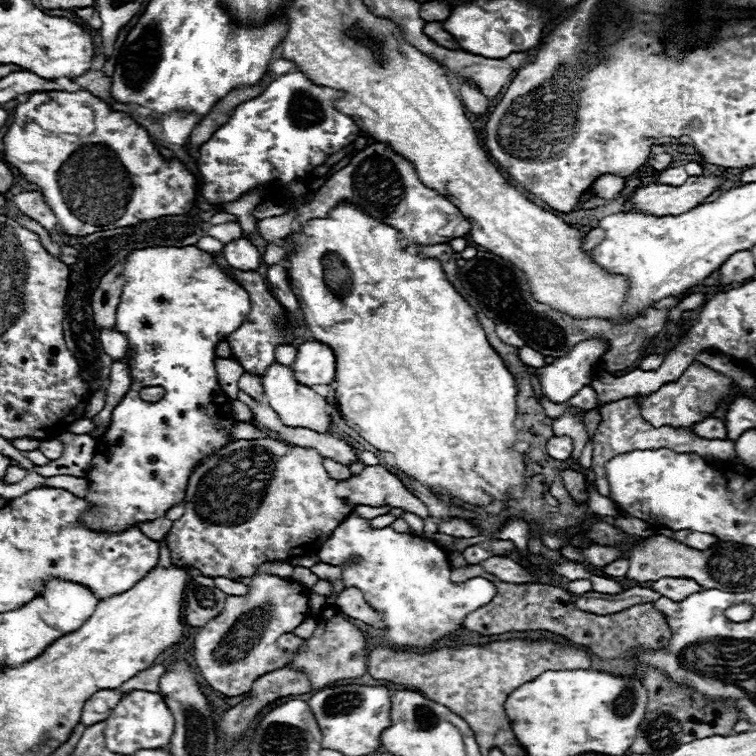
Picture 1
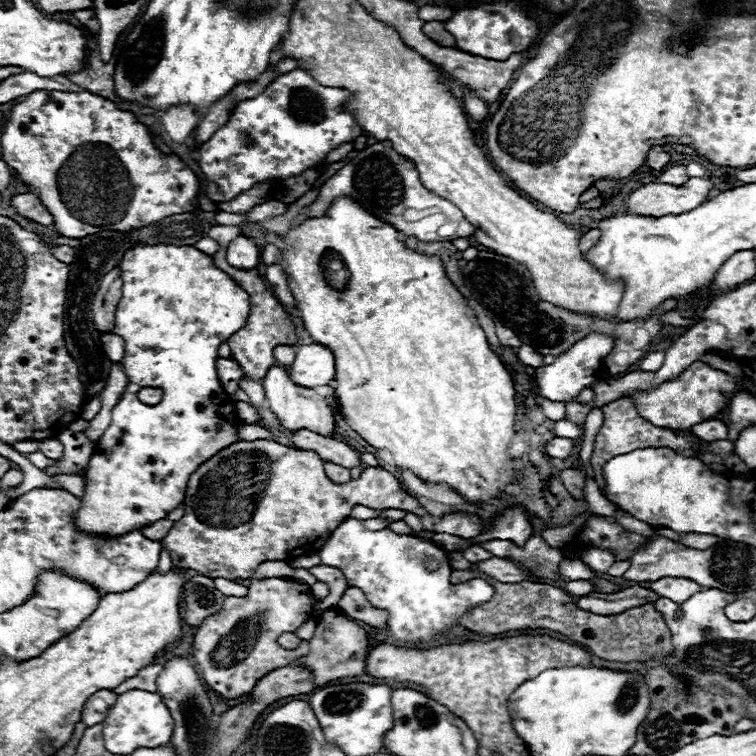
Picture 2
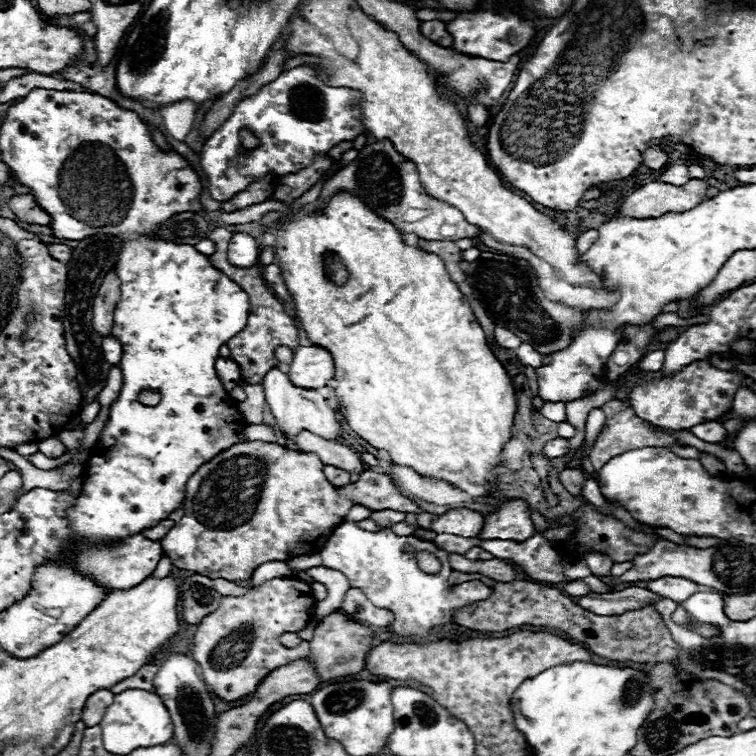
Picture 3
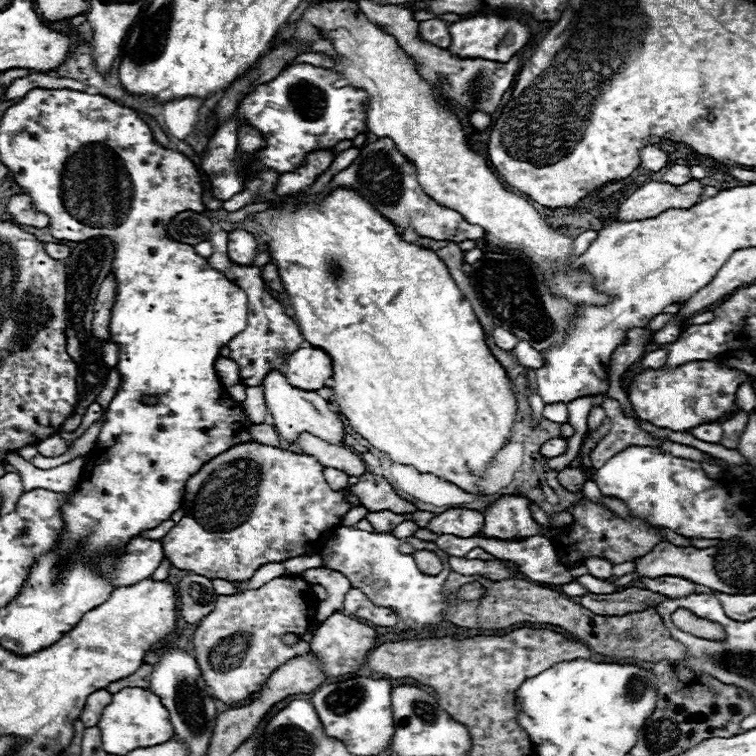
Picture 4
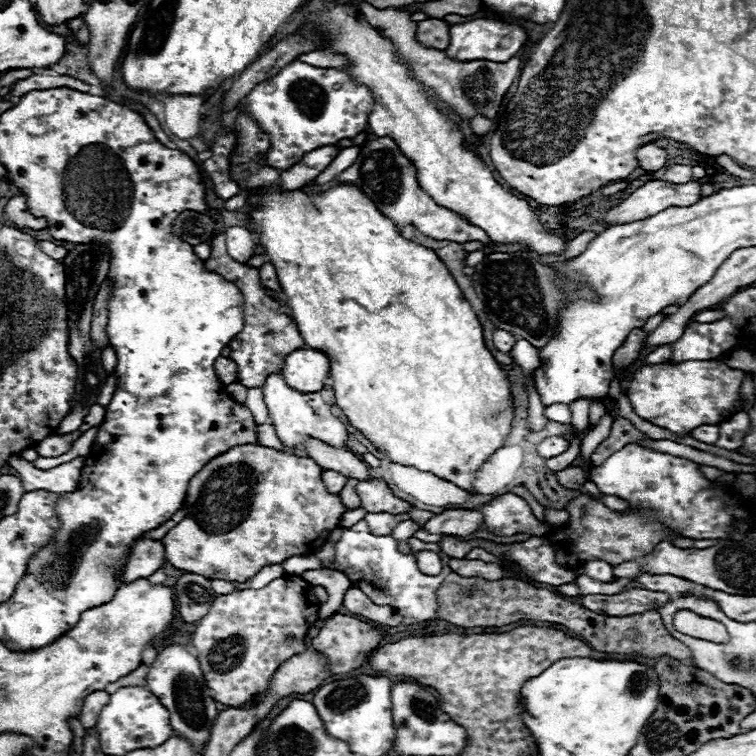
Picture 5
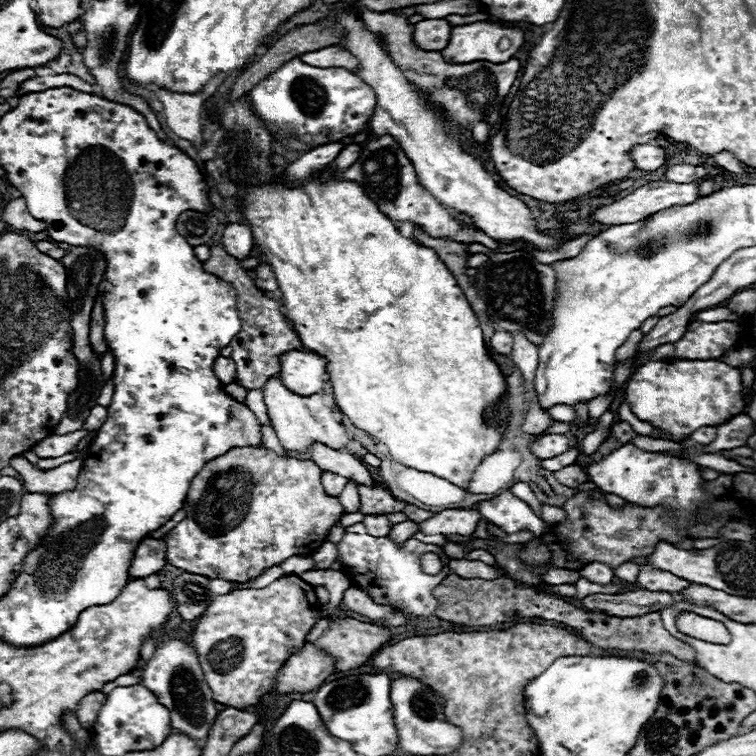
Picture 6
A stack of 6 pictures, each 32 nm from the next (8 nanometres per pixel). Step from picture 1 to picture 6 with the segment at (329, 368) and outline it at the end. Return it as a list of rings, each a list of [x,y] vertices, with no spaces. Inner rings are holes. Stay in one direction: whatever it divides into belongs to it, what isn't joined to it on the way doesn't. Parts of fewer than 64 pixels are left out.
[[[292,350],[280,356],[282,382],[300,396],[310,396],[322,390],[326,380],[326,358],[308,350]]]

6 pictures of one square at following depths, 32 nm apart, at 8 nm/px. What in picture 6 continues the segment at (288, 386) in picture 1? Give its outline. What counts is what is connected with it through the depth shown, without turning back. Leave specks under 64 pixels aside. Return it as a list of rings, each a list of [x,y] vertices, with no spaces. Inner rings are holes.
[[[278,376],[270,378],[264,384],[262,392],[264,392],[264,402],[268,406],[268,416],[270,416],[270,422],[274,426],[274,432],[276,432],[280,444],[286,450],[306,452],[312,442],[322,442],[322,444],[326,444],[326,446],[330,446],[334,450],[340,450],[340,448],[344,448],[348,444],[348,434],[346,434],[344,424],[334,418],[332,408],[328,408],[322,402],[320,394],[312,394],[312,396],[294,394],[292,390],[288,390],[282,384],[282,380]]]

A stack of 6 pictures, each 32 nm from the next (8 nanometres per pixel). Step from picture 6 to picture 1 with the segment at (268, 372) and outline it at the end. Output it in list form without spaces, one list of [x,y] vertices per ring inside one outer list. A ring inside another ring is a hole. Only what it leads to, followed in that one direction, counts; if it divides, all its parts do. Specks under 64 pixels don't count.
[[[226,222],[226,224],[212,226],[208,234],[214,236],[214,238],[218,238],[222,244],[228,244],[228,242],[232,242],[232,240],[242,238],[242,228],[240,228],[238,222]],[[218,252],[216,256],[216,264],[230,270],[242,284],[242,288],[246,288],[246,292],[250,294],[250,302],[252,302],[252,310],[250,310],[250,316],[246,318],[246,322],[234,330],[228,340],[230,340],[230,346],[234,348],[234,358],[242,364],[242,368],[246,372],[254,372],[254,374],[264,374],[264,370],[274,362],[274,350],[278,344],[284,344],[284,336],[280,332],[280,328],[272,322],[272,316],[284,316],[284,310],[282,306],[278,304],[278,300],[272,296],[272,292],[268,290],[266,286],[266,280],[258,274],[258,272],[238,272],[234,268],[230,268],[222,256],[222,252]]]

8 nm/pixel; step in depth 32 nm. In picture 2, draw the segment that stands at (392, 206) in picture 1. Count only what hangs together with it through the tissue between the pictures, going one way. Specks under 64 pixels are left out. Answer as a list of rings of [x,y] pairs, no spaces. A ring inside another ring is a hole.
[[[376,142],[360,150],[344,168],[324,182],[318,198],[304,208],[304,218],[324,216],[332,202],[340,196],[348,196],[360,202],[372,216],[388,222],[404,236],[414,236],[420,242],[448,242],[456,238],[468,238],[474,234],[474,226],[462,216],[462,212],[442,200],[434,192],[426,190],[418,180],[418,172],[410,160],[392,150],[388,142]]]

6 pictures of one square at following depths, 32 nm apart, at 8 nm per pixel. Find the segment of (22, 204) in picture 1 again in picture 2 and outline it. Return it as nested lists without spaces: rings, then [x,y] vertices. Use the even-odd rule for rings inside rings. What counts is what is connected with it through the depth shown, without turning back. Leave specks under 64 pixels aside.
[[[26,192],[26,194],[16,194],[12,196],[10,204],[18,210],[20,216],[32,220],[32,222],[38,222],[46,228],[50,228],[54,224],[54,216],[46,210],[46,206],[40,202],[40,198],[32,192]]]

